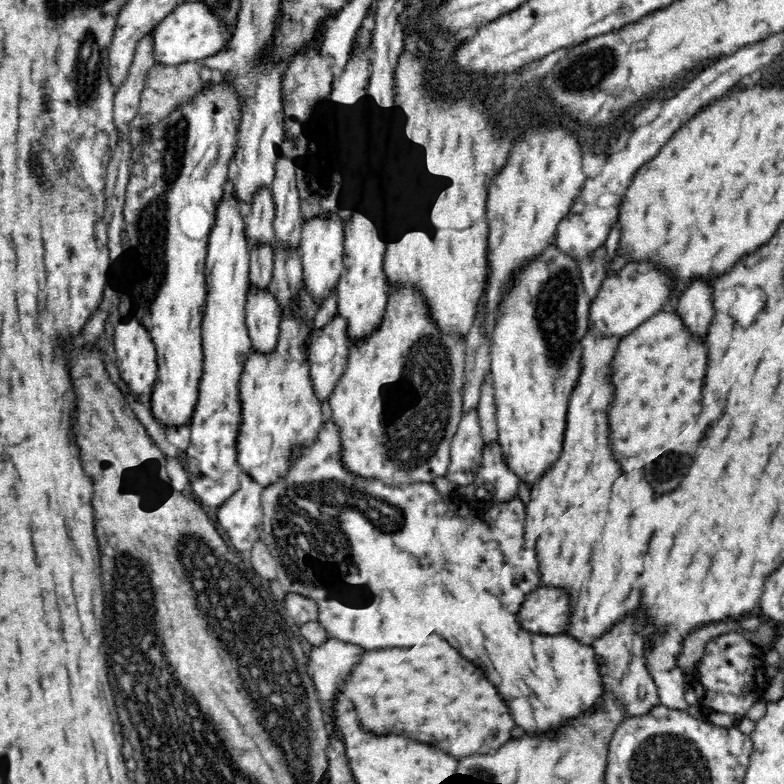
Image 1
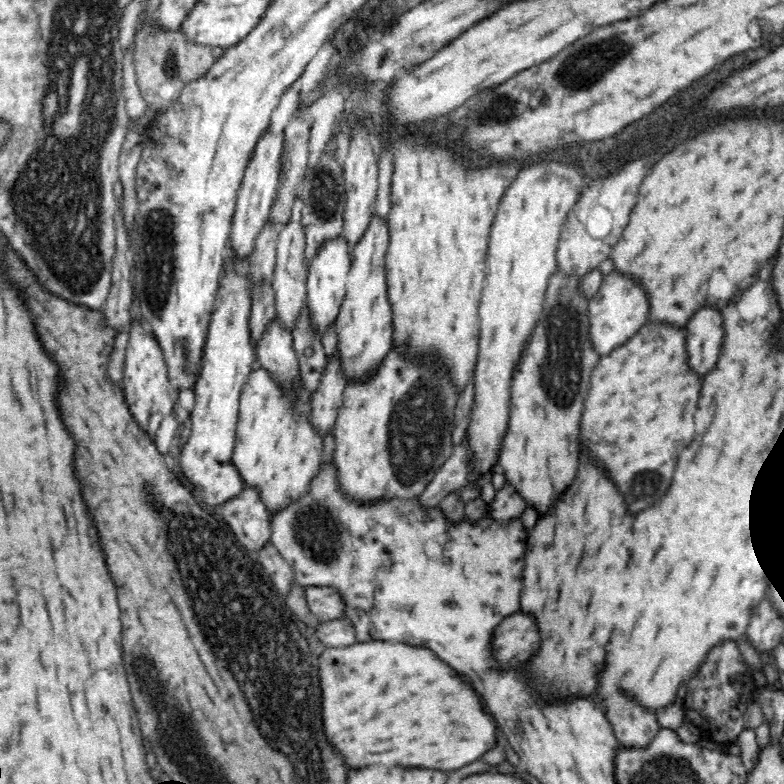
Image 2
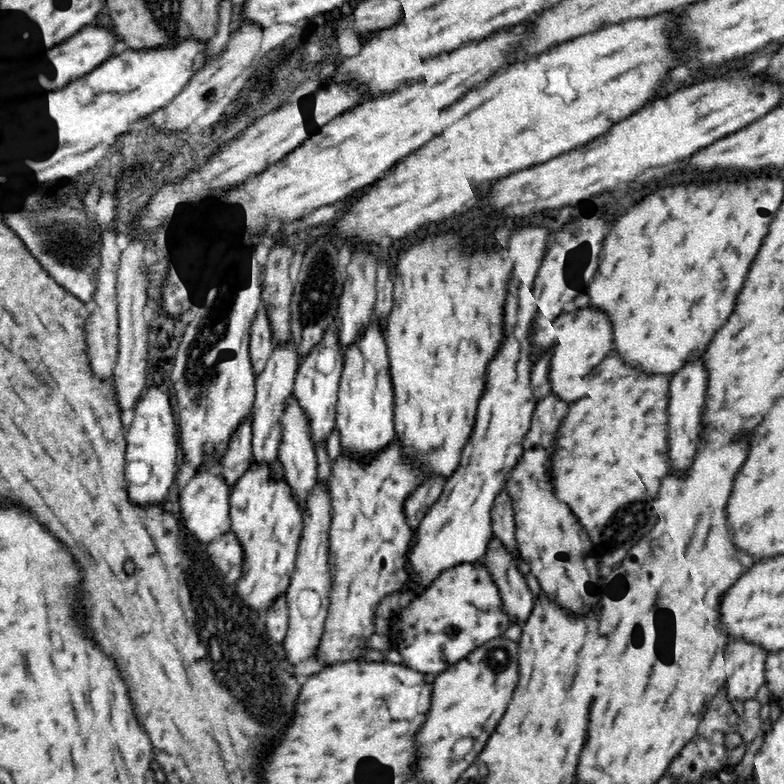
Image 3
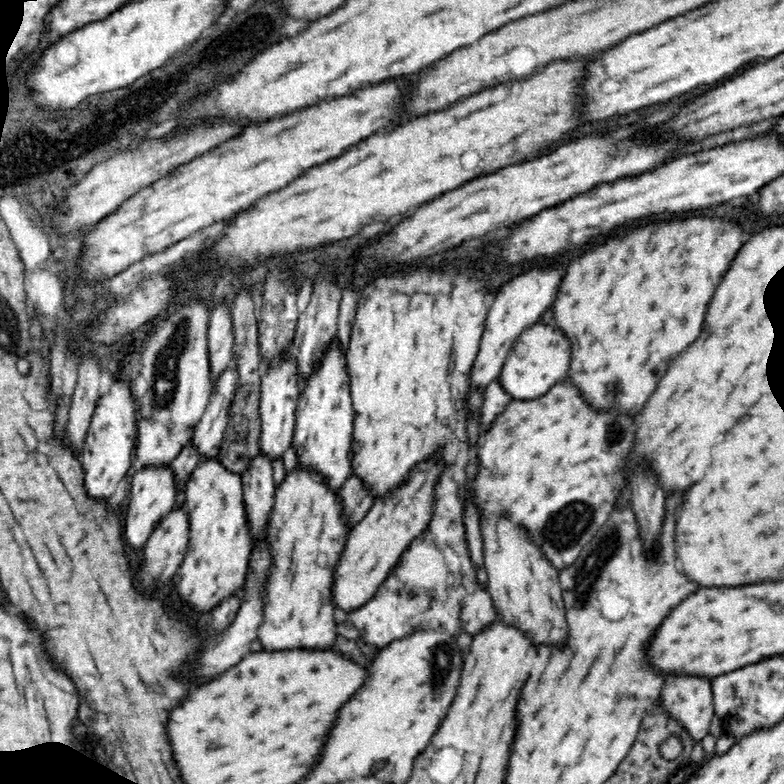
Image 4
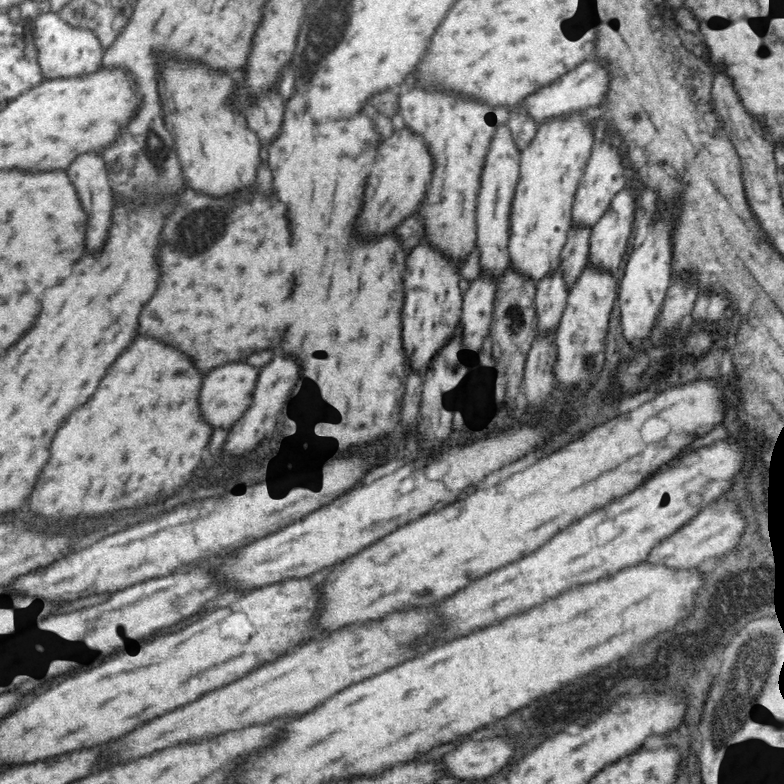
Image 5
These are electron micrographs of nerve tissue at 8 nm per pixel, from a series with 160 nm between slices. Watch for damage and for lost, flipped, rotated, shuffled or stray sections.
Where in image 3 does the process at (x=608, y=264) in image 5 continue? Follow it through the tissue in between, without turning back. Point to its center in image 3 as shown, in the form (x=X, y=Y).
(x=205, y=507)

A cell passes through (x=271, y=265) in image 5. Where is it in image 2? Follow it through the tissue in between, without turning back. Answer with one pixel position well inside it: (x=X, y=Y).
(x=641, y=411)

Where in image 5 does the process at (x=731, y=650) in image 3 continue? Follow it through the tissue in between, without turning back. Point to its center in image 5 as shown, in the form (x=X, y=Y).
(x=62, y=50)

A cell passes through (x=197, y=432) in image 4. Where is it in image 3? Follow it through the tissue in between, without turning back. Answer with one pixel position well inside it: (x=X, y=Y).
(x=272, y=389)

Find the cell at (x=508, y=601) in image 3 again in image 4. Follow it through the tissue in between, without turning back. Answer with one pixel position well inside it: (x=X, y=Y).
(x=478, y=614)

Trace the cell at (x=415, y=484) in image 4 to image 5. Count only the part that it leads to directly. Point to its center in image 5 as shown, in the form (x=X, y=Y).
(x=403, y=167)

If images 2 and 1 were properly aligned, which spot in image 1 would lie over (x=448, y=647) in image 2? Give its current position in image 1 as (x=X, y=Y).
(x=456, y=639)

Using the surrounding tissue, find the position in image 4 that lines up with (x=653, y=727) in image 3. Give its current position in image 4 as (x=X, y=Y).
(x=597, y=715)

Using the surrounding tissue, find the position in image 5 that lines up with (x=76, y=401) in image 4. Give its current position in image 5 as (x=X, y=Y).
(x=675, y=364)

